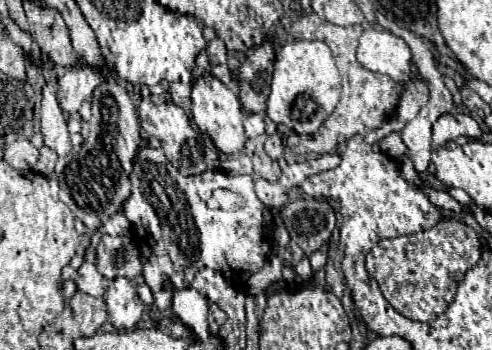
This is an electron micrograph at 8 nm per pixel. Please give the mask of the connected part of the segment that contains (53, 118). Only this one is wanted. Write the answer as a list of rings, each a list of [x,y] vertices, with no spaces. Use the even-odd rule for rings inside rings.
[[[55,79],[43,87],[43,105],[41,105],[41,133],[45,137],[45,145],[53,149],[59,157],[67,157],[71,153],[71,139],[67,131],[67,121],[57,103],[57,83]]]

